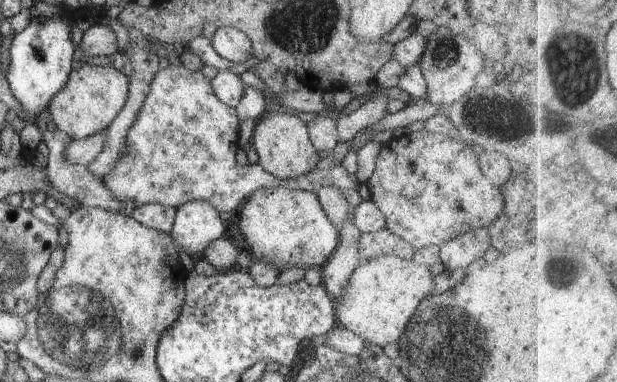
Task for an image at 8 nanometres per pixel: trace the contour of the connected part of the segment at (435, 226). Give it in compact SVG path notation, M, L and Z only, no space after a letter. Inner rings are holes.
M426 129L408 132L408 134L400 137L394 136L387 143L384 143L378 154L374 172L366 184L370 191L371 200L382 211L383 217L385 218L385 227L391 233L394 233L396 237L402 238L403 241L410 243L415 249L423 249L424 247L431 247L432 245L440 248L443 244L468 231L488 228L502 212L503 196L500 189L495 187L480 170L478 156L472 151L471 147L472 144L468 144L465 140L455 140L448 138L448 136L442 136L442 134L430 134L426 132Z

